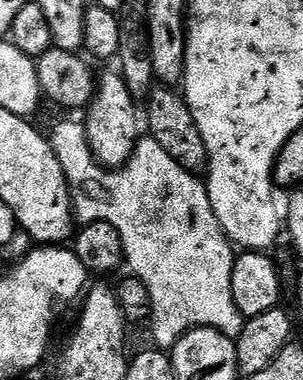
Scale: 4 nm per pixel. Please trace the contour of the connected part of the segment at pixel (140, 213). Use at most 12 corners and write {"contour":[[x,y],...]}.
{"contour":[[83,122],[50,142],[75,218],[109,222],[153,344],[239,336],[237,252],[207,186],[151,137],[119,169]]}

